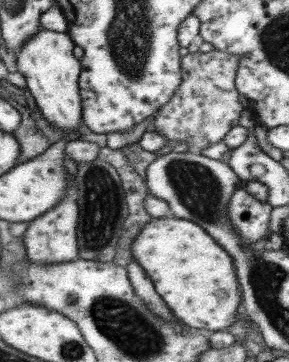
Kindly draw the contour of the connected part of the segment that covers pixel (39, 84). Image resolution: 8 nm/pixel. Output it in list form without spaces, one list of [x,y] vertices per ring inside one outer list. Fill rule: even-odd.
[[[42,29],[36,36],[24,42],[24,46],[16,52],[16,65],[27,84],[36,107],[44,116],[44,120],[60,130],[64,138],[82,126],[82,99],[80,98],[79,76],[82,70],[80,61],[74,56],[74,42],[67,33]]]

